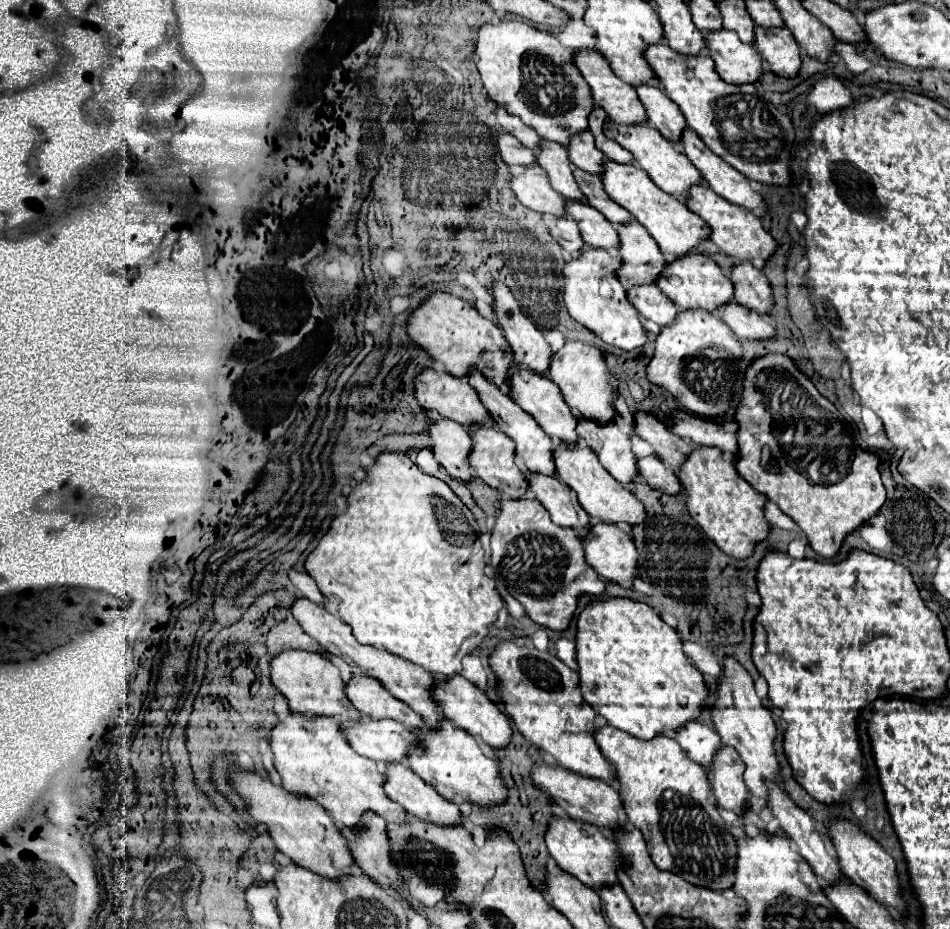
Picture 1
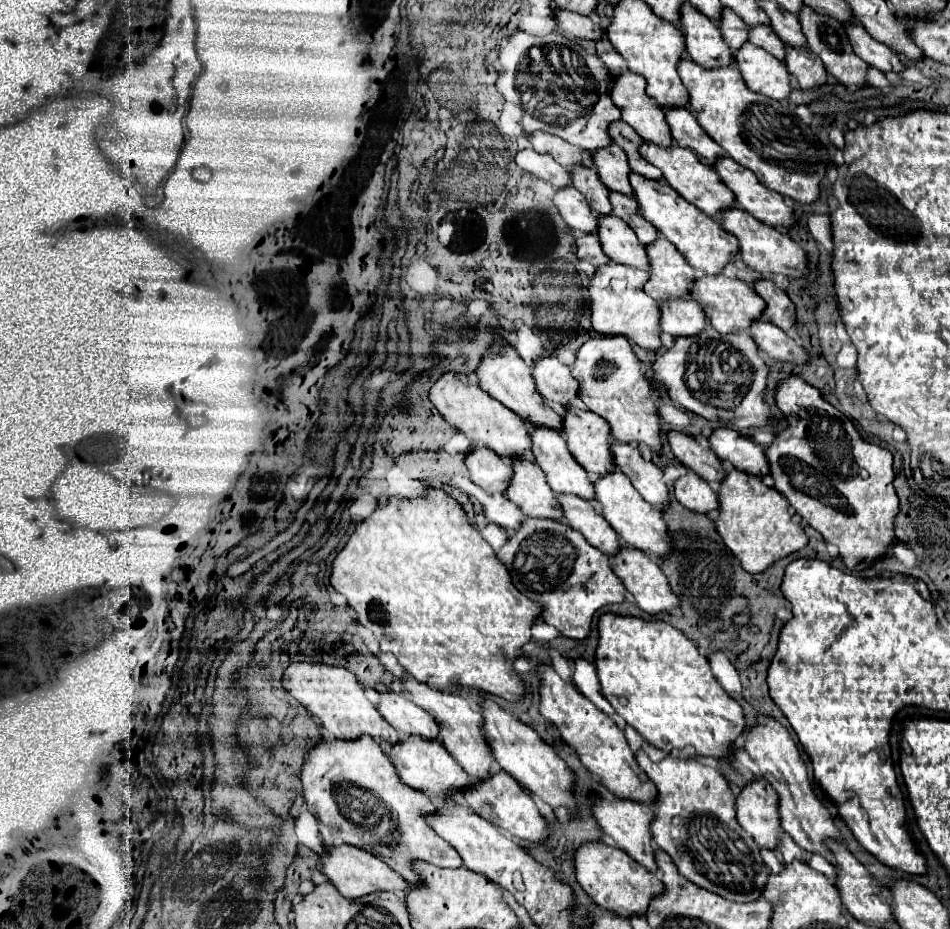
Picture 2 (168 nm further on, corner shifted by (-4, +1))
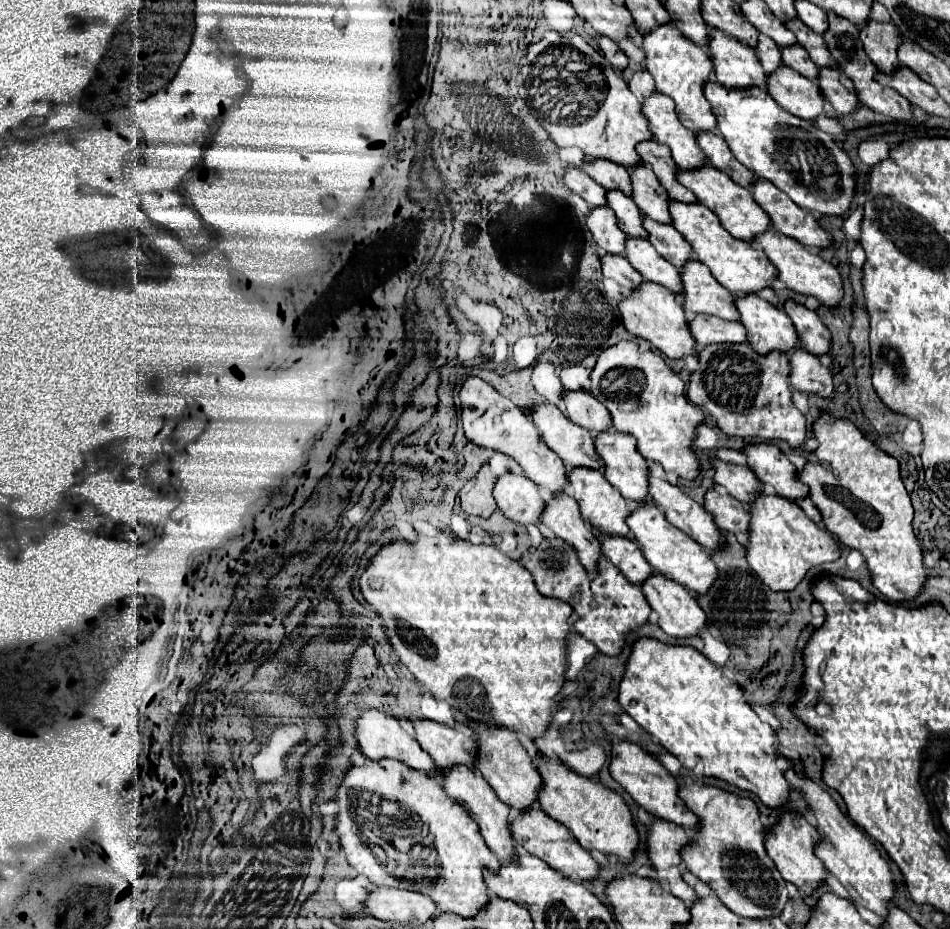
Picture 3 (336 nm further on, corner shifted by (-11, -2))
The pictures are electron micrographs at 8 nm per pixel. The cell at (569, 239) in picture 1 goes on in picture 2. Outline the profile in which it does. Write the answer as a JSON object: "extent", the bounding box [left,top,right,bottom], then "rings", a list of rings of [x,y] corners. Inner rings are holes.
{"extent":[576,233,610,267],"rings":[[[580,233],[580,237],[576,237],[576,255],[580,261],[588,261],[594,267],[600,267],[610,261],[602,253],[596,233]]]}

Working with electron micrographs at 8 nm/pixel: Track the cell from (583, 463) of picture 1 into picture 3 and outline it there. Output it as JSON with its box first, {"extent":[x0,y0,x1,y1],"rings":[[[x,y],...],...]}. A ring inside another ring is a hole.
{"extent":[627,502,719,596],"rings":[[[653,502],[637,506],[637,510],[627,518],[627,526],[631,528],[631,534],[635,536],[635,542],[641,546],[643,556],[659,574],[667,574],[667,578],[687,586],[689,592],[697,596],[705,596],[713,588],[715,580],[719,578],[719,570],[715,562],[711,560],[711,556],[703,550],[699,542],[691,540],[691,536],[671,526],[667,518],[663,516],[663,512]]]}

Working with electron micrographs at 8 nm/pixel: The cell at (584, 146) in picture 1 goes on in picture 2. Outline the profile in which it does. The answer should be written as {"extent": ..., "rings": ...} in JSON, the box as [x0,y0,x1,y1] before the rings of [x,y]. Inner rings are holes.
{"extent":[592,143,632,195],"rings":[[[612,143],[608,149],[596,149],[596,153],[592,153],[592,163],[596,173],[600,173],[600,181],[604,181],[608,189],[632,195],[626,153],[616,143]]]}

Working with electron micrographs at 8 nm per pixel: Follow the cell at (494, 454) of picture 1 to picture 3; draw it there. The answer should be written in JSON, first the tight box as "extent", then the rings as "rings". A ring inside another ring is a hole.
{"extent":[541,496,601,580],"rings":[[[555,496],[547,502],[547,508],[541,516],[541,522],[551,528],[561,540],[571,544],[579,556],[579,562],[589,572],[591,580],[595,580],[599,570],[601,542],[587,526],[587,522],[579,514],[579,504],[571,496]]]}

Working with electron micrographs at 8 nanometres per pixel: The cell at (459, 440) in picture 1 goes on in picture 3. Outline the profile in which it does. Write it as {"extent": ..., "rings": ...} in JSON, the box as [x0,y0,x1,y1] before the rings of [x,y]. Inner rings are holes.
{"extent":[493,474,545,526],"rings":[[[505,474],[497,480],[493,496],[499,510],[515,524],[537,526],[545,508],[545,498],[539,494],[539,486],[523,476]]]}

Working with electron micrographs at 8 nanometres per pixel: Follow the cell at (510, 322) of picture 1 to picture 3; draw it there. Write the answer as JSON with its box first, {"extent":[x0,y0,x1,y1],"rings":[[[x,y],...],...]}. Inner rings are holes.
{"extent":[563,390,613,434],"rings":[[[583,390],[565,392],[563,402],[567,406],[567,416],[575,424],[579,424],[581,428],[587,428],[593,434],[605,432],[613,426],[611,414],[607,412],[607,408],[597,398],[593,398]]]}

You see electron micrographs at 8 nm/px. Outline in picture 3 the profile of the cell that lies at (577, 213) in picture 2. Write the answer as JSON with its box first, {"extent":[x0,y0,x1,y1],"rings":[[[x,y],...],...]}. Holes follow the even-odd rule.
{"extent":[587,206,627,256],"rings":[[[609,206],[593,208],[591,214],[587,216],[587,228],[591,230],[601,250],[605,250],[607,254],[621,254],[621,256],[625,254],[627,234],[623,234],[623,230],[619,228],[615,220],[615,212],[611,212]]]}

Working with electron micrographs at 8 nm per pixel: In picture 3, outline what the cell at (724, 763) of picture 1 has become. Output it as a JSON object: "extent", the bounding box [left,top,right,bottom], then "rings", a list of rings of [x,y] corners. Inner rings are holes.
{"extent":[767,812,827,896],"rings":[[[783,812],[779,816],[779,824],[769,828],[767,836],[769,858],[775,862],[775,868],[779,870],[783,880],[803,890],[805,896],[811,896],[827,880],[827,870],[823,868],[823,862],[815,856],[815,844],[819,844],[819,832],[799,814]]]}

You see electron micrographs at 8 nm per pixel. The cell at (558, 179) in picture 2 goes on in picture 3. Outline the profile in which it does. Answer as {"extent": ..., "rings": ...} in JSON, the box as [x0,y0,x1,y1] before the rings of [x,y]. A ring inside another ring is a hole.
{"extent":[565,168,607,206],"rings":[[[567,168],[565,170],[565,184],[579,194],[589,206],[607,206],[607,190],[599,188],[595,180],[591,180],[583,170],[579,168]]]}

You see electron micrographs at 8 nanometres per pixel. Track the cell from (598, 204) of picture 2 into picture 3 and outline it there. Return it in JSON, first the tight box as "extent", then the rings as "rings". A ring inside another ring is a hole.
{"extent":[607,190,647,238],"rings":[[[615,190],[615,192],[607,192],[607,202],[609,202],[609,208],[613,208],[613,212],[617,214],[619,226],[623,228],[625,234],[635,238],[647,238],[647,230],[643,228],[643,214],[631,198]]]}

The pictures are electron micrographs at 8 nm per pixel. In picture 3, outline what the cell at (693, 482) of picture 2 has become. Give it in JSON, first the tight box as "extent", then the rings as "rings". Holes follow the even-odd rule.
{"extent":[705,490,751,534],"rings":[[[709,490],[705,494],[705,510],[715,516],[715,522],[721,530],[727,530],[731,534],[737,534],[737,532],[749,534],[751,514],[733,496],[719,494],[717,490]]]}

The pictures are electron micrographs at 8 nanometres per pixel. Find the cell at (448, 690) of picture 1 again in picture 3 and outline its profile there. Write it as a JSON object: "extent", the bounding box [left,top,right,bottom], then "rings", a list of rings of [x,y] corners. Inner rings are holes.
{"extent":[537,754,639,864],"rings":[[[543,754],[537,756],[537,760],[543,778],[543,790],[539,794],[541,808],[553,820],[561,822],[585,850],[597,850],[605,856],[611,854],[621,864],[631,864],[639,848],[639,832],[633,824],[633,816],[625,800],[603,784],[567,770],[559,760],[547,758]]]}

